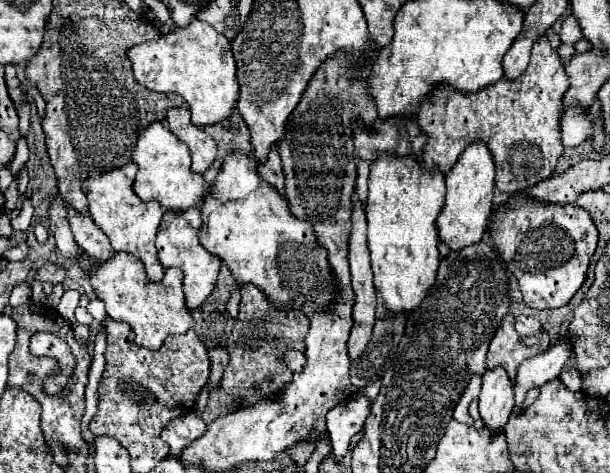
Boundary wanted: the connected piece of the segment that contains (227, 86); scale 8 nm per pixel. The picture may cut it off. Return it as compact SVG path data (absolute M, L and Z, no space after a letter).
M193 20L187 28L175 28L155 42L145 42L129 50L133 72L139 84L155 92L173 92L185 98L195 126L205 128L231 118L239 100L239 82L231 42L209 24Z

